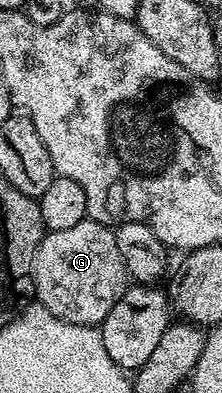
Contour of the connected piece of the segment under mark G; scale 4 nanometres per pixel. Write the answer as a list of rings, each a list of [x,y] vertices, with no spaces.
[[[86,218],[68,230],[46,231],[37,247],[37,256],[33,259],[33,290],[36,299],[47,310],[51,310],[55,318],[65,320],[69,324],[99,326],[105,321],[107,314],[111,314],[111,306],[115,306],[126,287],[125,263],[119,254],[119,246],[115,246],[115,231],[112,227]]]

